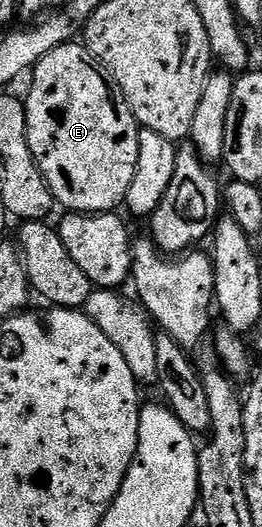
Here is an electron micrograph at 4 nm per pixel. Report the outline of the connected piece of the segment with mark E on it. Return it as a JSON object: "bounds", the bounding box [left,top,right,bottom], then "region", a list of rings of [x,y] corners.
{"bounds":[24,41,140,213],"region":[[[78,41],[52,49],[52,53],[34,64],[33,75],[30,92],[24,95],[26,136],[30,152],[34,154],[34,160],[50,186],[50,192],[70,213],[117,212],[126,202],[132,177],[136,177],[140,130],[140,124],[124,93],[118,88],[118,82],[110,76],[108,68],[98,62],[96,56]]]}

